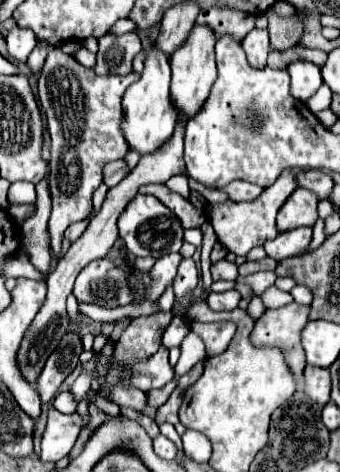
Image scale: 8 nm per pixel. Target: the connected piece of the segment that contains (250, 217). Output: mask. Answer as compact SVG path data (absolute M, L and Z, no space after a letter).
M295 169L283 171L279 175L279 179L263 189L263 193L253 199L253 201L245 201L245 203L233 203L233 201L223 201L223 203L207 203L205 205L205 213L217 233L217 239L221 245L225 245L229 251L233 251L235 255L247 255L255 245L263 245L269 239L277 237L277 225L275 225L275 217L277 211L281 209L281 205L289 199L289 195L297 189L297 173Z

